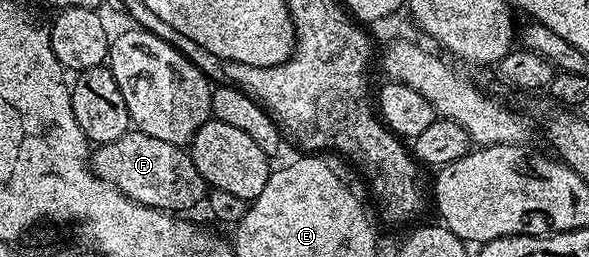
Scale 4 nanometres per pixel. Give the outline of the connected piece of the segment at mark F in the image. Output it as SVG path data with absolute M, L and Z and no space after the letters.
M128 131L121 139L113 139L113 143L98 146L90 154L89 164L105 183L133 199L137 205L147 205L150 209L183 215L194 205L202 206L209 192L207 180L199 174L184 146L165 143L165 139L153 139L153 135L138 131Z

